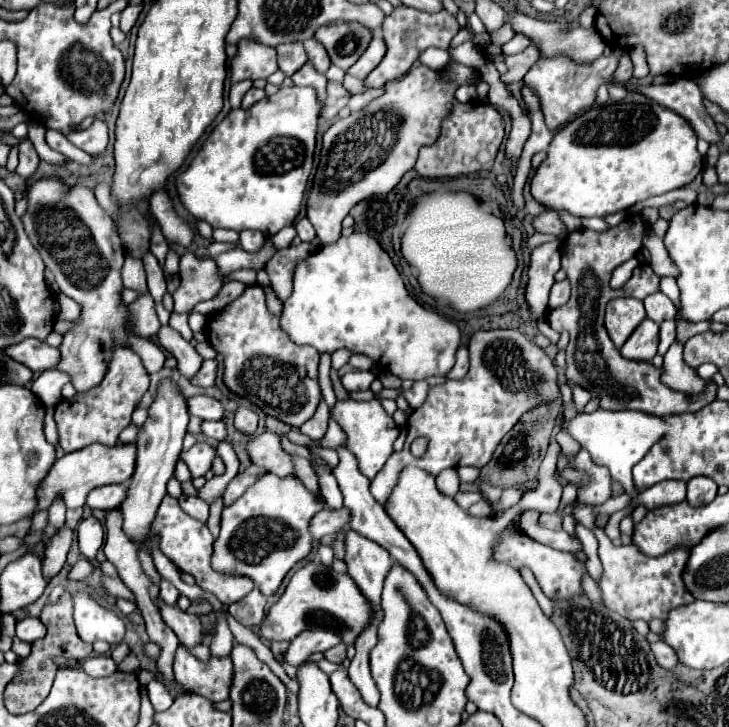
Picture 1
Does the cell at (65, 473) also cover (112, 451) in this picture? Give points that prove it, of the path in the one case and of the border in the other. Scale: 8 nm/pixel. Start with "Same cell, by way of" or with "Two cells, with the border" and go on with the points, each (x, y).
Same cell, by way of (91, 475)

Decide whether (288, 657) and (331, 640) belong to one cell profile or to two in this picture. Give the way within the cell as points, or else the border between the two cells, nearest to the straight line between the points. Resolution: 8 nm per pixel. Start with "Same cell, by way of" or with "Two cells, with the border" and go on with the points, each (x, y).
Same cell, by way of (315, 637)

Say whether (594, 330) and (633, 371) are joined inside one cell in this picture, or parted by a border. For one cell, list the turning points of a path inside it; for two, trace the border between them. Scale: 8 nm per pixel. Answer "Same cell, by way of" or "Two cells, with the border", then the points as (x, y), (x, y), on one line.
Same cell, by way of (628, 370)

